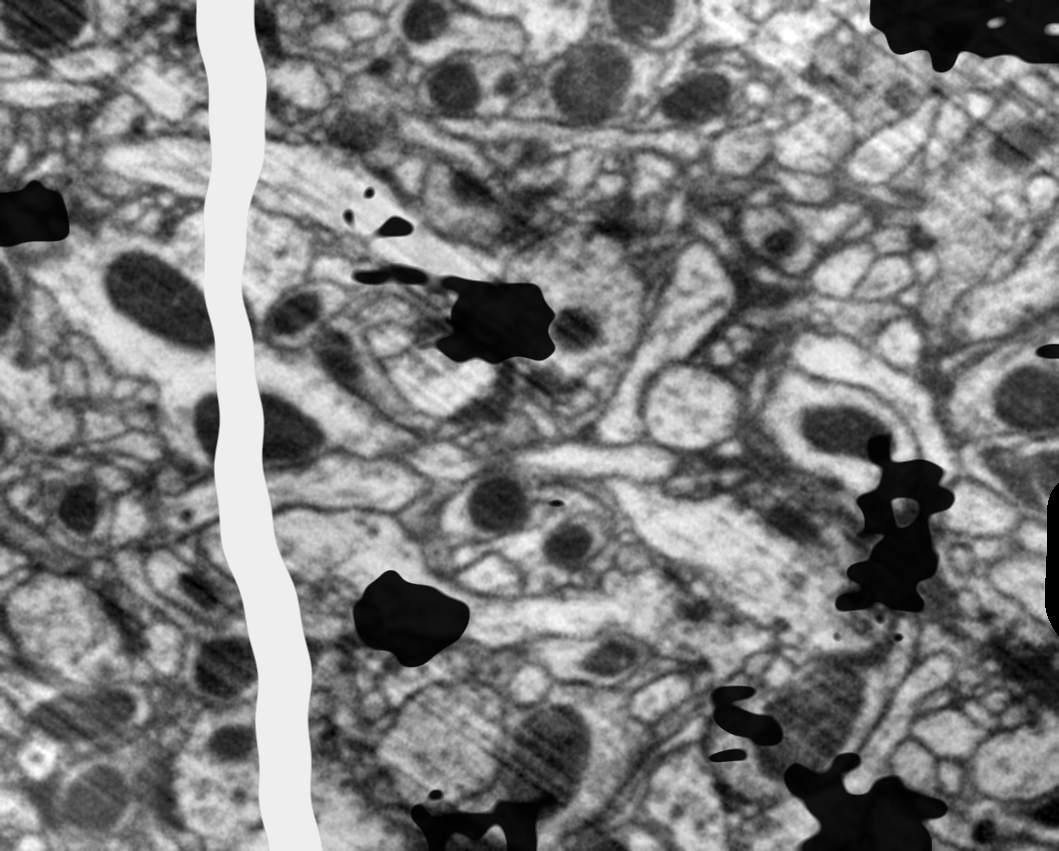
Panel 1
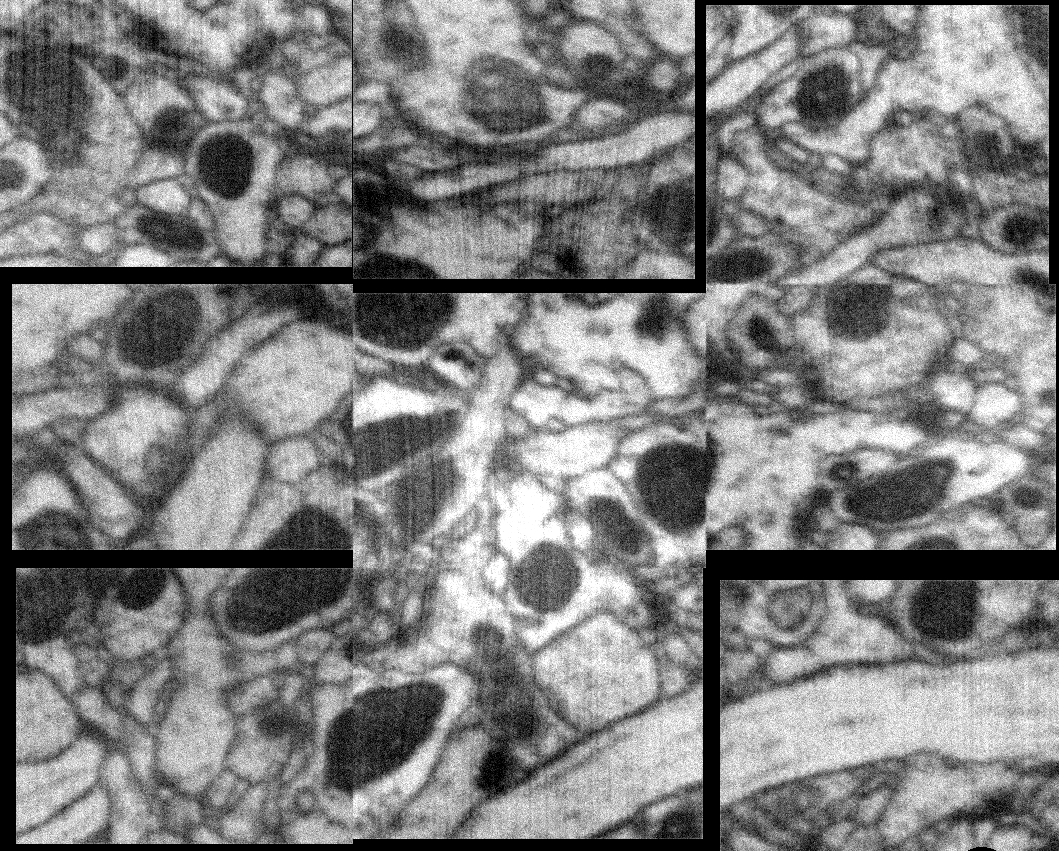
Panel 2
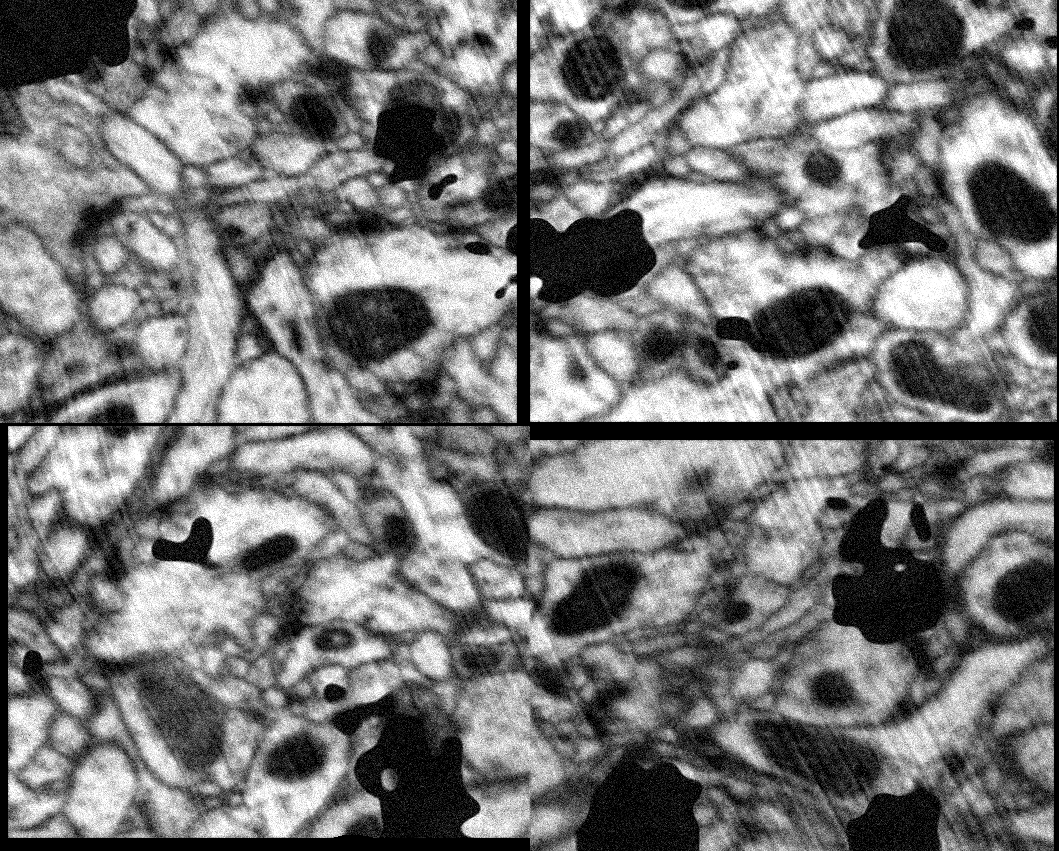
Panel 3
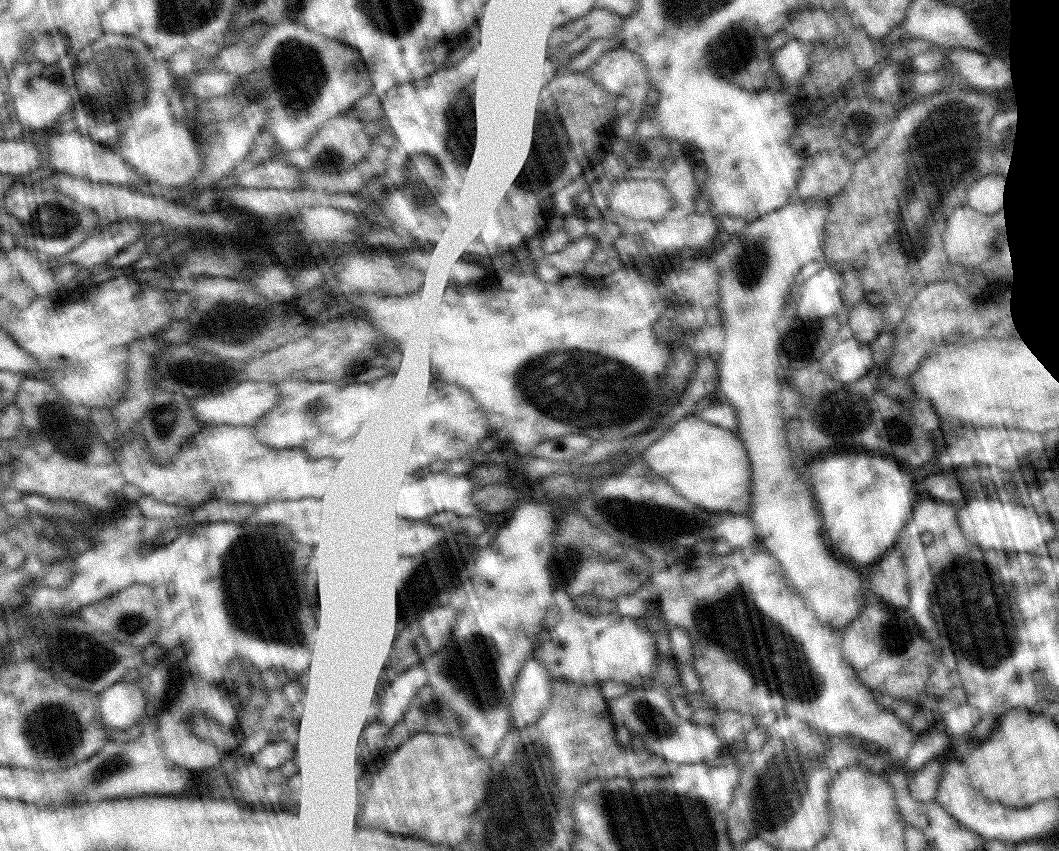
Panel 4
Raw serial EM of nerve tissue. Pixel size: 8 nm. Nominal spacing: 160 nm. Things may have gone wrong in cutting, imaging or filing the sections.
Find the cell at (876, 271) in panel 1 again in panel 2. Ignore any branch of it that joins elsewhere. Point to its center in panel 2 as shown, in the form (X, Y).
(97, 240)

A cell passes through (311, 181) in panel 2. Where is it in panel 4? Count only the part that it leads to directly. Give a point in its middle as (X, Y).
(701, 286)

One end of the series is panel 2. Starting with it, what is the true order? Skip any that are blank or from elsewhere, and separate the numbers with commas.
2, 4, 3, 1

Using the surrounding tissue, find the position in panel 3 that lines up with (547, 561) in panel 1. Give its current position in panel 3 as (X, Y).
(426, 557)

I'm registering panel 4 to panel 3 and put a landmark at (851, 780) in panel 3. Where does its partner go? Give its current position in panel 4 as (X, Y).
(39, 809)

